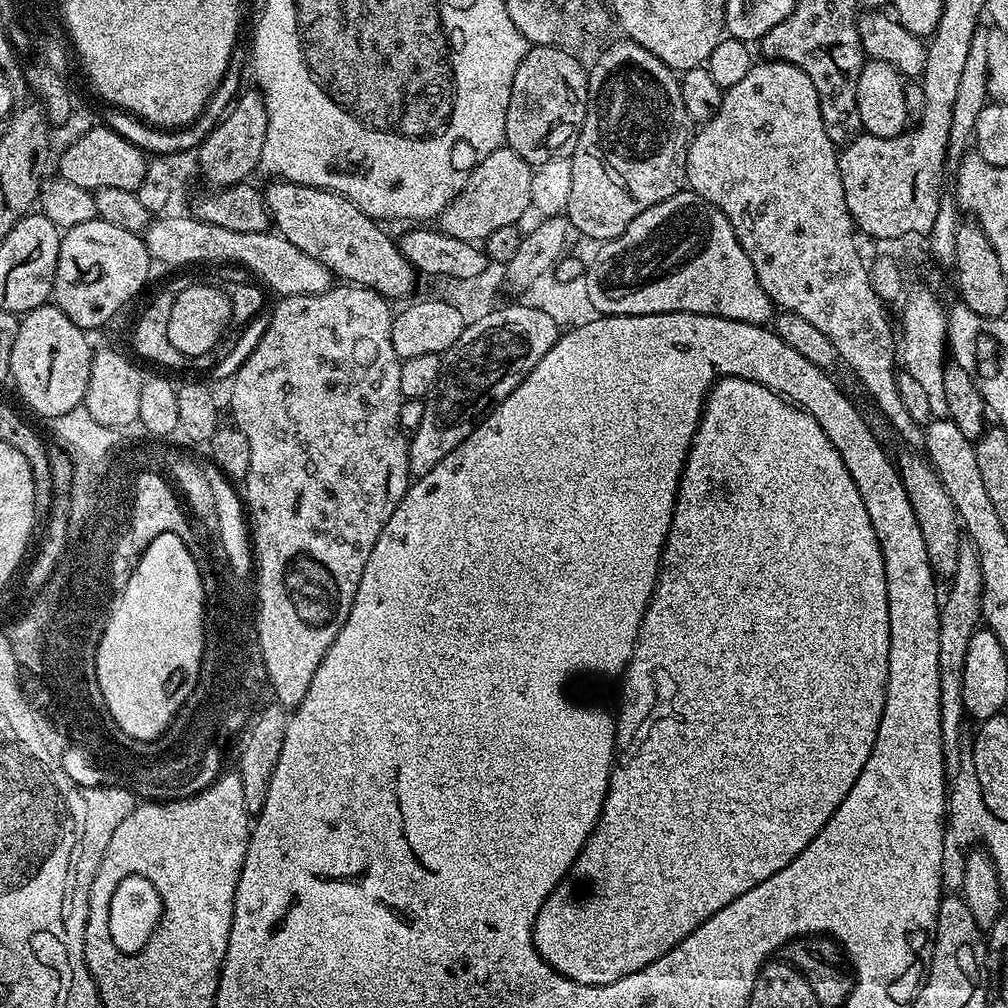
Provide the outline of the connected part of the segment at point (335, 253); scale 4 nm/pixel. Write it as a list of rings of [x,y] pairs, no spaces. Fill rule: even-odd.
[[[279,178],[273,179],[271,183],[269,188],[263,189],[264,201],[268,207],[271,223],[279,235],[294,242],[294,246],[298,246],[298,250],[302,250],[302,254],[310,254],[310,258],[322,262],[322,266],[326,266],[333,277],[340,279],[341,276],[344,279],[341,281],[374,290],[389,302],[400,299],[403,301],[408,298],[403,298],[403,296],[411,294],[412,287],[415,286],[416,279],[418,279],[418,273],[412,267],[412,263],[404,257],[404,253],[400,251],[399,243],[395,239],[391,240],[380,229],[383,227],[377,221],[371,220],[362,209],[354,206],[346,197],[338,195],[337,192],[314,186],[302,186]]]

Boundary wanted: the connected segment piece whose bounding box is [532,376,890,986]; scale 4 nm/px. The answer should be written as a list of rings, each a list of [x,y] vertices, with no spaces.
[[[726,376],[726,377],[723,377],[723,378],[720,378],[720,379],[717,379],[717,381],[716,381],[716,383],[715,383],[715,384],[713,384],[713,386],[712,386],[712,390],[711,390],[711,392],[709,392],[709,393],[708,393],[708,398],[707,398],[707,400],[705,400],[705,402],[704,402],[704,411],[703,411],[703,413],[702,413],[702,415],[701,415],[701,417],[700,417],[700,422],[699,422],[699,424],[697,424],[697,425],[696,425],[696,433],[694,433],[694,434],[693,434],[693,436],[692,436],[692,445],[691,445],[691,446],[690,446],[690,450],[689,450],[689,451],[688,451],[688,461],[687,461],[687,462],[685,462],[685,463],[684,463],[684,473],[683,473],[683,474],[682,474],[682,478],[681,478],[681,479],[680,479],[680,489],[679,489],[679,490],[678,490],[678,494],[677,494],[677,495],[676,495],[676,513],[675,513],[675,514],[673,514],[673,515],[672,515],[672,525],[671,525],[671,526],[670,526],[670,530],[669,530],[669,531],[668,531],[668,537],[667,537],[667,538],[666,538],[666,542],[665,542],[665,543],[664,543],[664,552],[663,552],[663,554],[662,554],[662,555],[660,555],[660,573],[659,573],[659,574],[658,574],[658,578],[657,578],[657,579],[656,579],[656,585],[655,585],[655,586],[654,586],[654,590],[653,590],[653,591],[652,591],[652,597],[651,597],[651,598],[650,598],[650,602],[649,602],[649,603],[648,603],[648,609],[647,609],[647,610],[646,610],[646,614],[645,614],[645,615],[644,615],[644,617],[643,617],[643,618],[642,618],[642,622],[641,622],[641,623],[640,623],[640,633],[639,633],[639,634],[638,634],[638,638],[637,638],[637,639],[636,639],[636,645],[635,645],[635,646],[634,646],[634,650],[633,650],[633,651],[632,651],[632,657],[631,657],[631,658],[630,658],[630,662],[629,662],[629,663],[628,663],[628,667],[627,667],[627,668],[625,668],[625,669],[624,669],[624,674],[623,674],[623,677],[622,677],[622,679],[621,679],[621,680],[620,680],[620,681],[619,681],[619,684],[618,684],[618,687],[620,687],[620,709],[618,709],[618,710],[617,710],[617,709],[615,709],[615,712],[614,712],[614,715],[615,715],[615,717],[616,717],[616,754],[615,754],[615,757],[614,757],[614,759],[613,759],[613,762],[612,762],[612,773],[611,773],[611,774],[610,774],[610,782],[609,782],[609,783],[608,783],[608,793],[607,793],[607,794],[606,794],[606,798],[605,798],[605,799],[604,799],[604,805],[603,805],[603,806],[602,806],[602,814],[601,814],[601,815],[600,815],[600,817],[599,817],[599,818],[598,818],[598,822],[597,822],[597,823],[596,823],[596,825],[595,825],[595,826],[594,826],[594,830],[593,830],[593,831],[592,831],[592,833],[591,833],[591,834],[590,834],[590,838],[589,838],[589,839],[588,839],[588,840],[587,840],[587,842],[586,842],[586,843],[584,843],[584,848],[583,848],[583,849],[582,849],[582,850],[581,850],[581,851],[580,851],[580,853],[579,853],[579,854],[578,854],[578,858],[577,858],[577,859],[576,859],[576,860],[575,860],[575,862],[573,862],[573,863],[572,863],[572,869],[571,869],[571,870],[570,870],[570,871],[568,871],[568,874],[567,874],[567,876],[565,876],[565,877],[564,877],[564,879],[563,879],[563,880],[561,880],[561,882],[560,882],[560,885],[558,885],[558,886],[557,886],[557,888],[556,888],[556,889],[554,889],[554,891],[553,891],[553,892],[551,892],[551,894],[549,894],[549,895],[548,895],[548,897],[547,897],[547,898],[546,898],[546,902],[545,902],[545,903],[544,903],[544,904],[541,904],[541,906],[540,906],[540,909],[539,909],[539,910],[538,910],[538,918],[537,918],[537,919],[536,919],[536,920],[535,920],[535,922],[534,922],[534,930],[533,930],[533,931],[532,931],[532,941],[533,941],[533,942],[534,942],[534,946],[535,946],[535,947],[536,947],[536,949],[537,949],[537,950],[538,950],[538,954],[539,954],[539,955],[540,955],[540,956],[541,956],[541,957],[542,957],[542,959],[543,959],[543,960],[544,960],[544,961],[545,961],[545,962],[547,962],[547,963],[548,963],[548,964],[549,964],[549,965],[550,965],[550,966],[551,966],[551,967],[552,967],[552,968],[553,968],[553,969],[554,969],[554,970],[558,970],[558,974],[562,974],[562,975],[563,975],[563,976],[565,976],[565,977],[566,977],[566,978],[570,978],[570,979],[571,979],[571,980],[573,980],[573,981],[574,981],[574,982],[578,982],[578,983],[579,983],[579,984],[585,984],[585,985],[586,985],[586,986],[598,986],[598,985],[599,985],[599,984],[609,984],[609,983],[610,983],[610,982],[618,982],[618,978],[626,978],[626,974],[634,974],[634,973],[635,973],[635,972],[637,972],[637,971],[638,971],[638,970],[642,970],[642,969],[643,969],[643,968],[645,968],[645,967],[646,967],[646,966],[650,966],[650,962],[654,962],[654,961],[655,961],[655,960],[657,960],[657,959],[658,959],[658,958],[662,958],[662,954],[666,954],[666,953],[667,953],[667,952],[669,952],[669,951],[670,951],[670,950],[674,950],[674,946],[678,946],[678,942],[682,942],[682,938],[686,938],[686,937],[687,937],[687,936],[689,936],[689,934],[691,934],[691,932],[693,932],[693,931],[694,931],[694,930],[698,930],[698,926],[702,926],[702,922],[706,922],[706,918],[710,918],[710,917],[711,917],[711,916],[712,916],[712,915],[714,915],[714,913],[715,913],[715,912],[717,912],[717,911],[718,911],[718,910],[722,910],[722,906],[730,906],[730,902],[734,902],[734,898],[738,898],[738,897],[739,897],[739,896],[741,896],[741,895],[742,895],[742,894],[746,894],[746,890],[754,890],[754,886],[758,886],[758,882],[766,882],[766,878],[770,878],[770,877],[771,877],[771,876],[773,876],[773,875],[774,875],[774,874],[778,874],[778,870],[782,870],[782,869],[783,869],[783,868],[785,868],[785,866],[786,866],[786,865],[788,865],[788,864],[789,864],[789,863],[790,863],[790,862],[794,862],[794,858],[798,858],[798,854],[802,854],[802,850],[806,850],[806,846],[810,846],[810,842],[811,842],[811,841],[812,841],[812,839],[814,839],[814,837],[816,837],[816,835],[817,835],[817,834],[818,834],[818,830],[822,830],[822,826],[826,826],[826,822],[830,822],[830,818],[831,818],[831,817],[832,817],[832,815],[833,815],[833,814],[834,814],[834,810],[838,810],[838,806],[842,806],[842,798],[846,798],[846,794],[850,794],[850,786],[854,786],[854,782],[858,782],[858,774],[862,774],[862,766],[866,766],[866,758],[870,758],[870,750],[874,750],[874,742],[875,742],[875,741],[876,741],[876,739],[877,739],[877,738],[878,738],[878,726],[879,726],[879,725],[880,725],[880,723],[881,723],[881,722],[882,722],[882,714],[883,714],[883,713],[884,713],[884,707],[885,707],[885,706],[886,706],[886,686],[887,686],[887,685],[888,685],[888,655],[889,655],[889,654],[890,654],[890,614],[889,614],[889,613],[888,613],[888,599],[887,599],[887,598],[886,598],[886,574],[885,574],[885,573],[884,573],[884,555],[883,555],[883,554],[882,554],[882,550],[881,550],[881,549],[880,549],[880,547],[879,547],[879,546],[878,546],[878,538],[877,538],[877,537],[876,537],[876,535],[875,535],[875,534],[874,534],[874,526],[873,526],[873,525],[872,525],[872,523],[871,523],[871,522],[870,522],[870,514],[866,514],[866,506],[865,506],[865,504],[864,504],[864,503],[863,503],[863,502],[862,502],[862,494],[858,494],[858,486],[854,486],[854,478],[850,478],[850,470],[846,470],[846,462],[842,462],[842,458],[841,458],[841,457],[840,457],[840,455],[839,455],[839,454],[838,454],[838,450],[834,450],[834,442],[830,442],[830,438],[826,438],[826,430],[822,430],[822,426],[818,426],[818,422],[814,422],[814,418],[813,418],[813,417],[812,417],[812,416],[811,416],[811,414],[809,414],[809,413],[808,413],[808,412],[806,412],[806,411],[804,411],[804,409],[802,409],[802,408],[798,408],[798,407],[796,407],[796,405],[795,405],[795,404],[793,404],[793,403],[792,403],[792,401],[790,401],[790,400],[786,400],[786,399],[784,399],[784,397],[783,397],[783,396],[780,396],[780,395],[779,395],[779,394],[777,394],[777,393],[776,393],[776,392],[771,392],[771,391],[770,391],[770,390],[769,390],[769,389],[768,389],[768,388],[767,388],[767,387],[766,387],[766,386],[762,386],[762,385],[761,385],[761,384],[759,384],[759,383],[758,383],[758,382],[754,382],[754,381],[753,381],[753,380],[741,380],[741,379],[739,379],[739,378],[737,378],[737,377],[735,377],[735,376]]]

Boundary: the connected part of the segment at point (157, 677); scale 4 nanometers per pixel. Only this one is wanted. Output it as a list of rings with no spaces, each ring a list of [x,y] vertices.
[[[155,533],[151,537],[153,539],[148,545],[143,545],[140,553],[140,559],[136,564],[135,570],[130,574],[126,588],[122,590],[122,599],[120,605],[108,617],[108,624],[104,628],[102,638],[96,647],[96,669],[98,670],[98,686],[102,690],[102,698],[106,698],[106,706],[108,712],[112,716],[112,720],[119,726],[123,732],[130,738],[138,738],[140,740],[157,740],[165,730],[170,726],[173,718],[179,712],[179,708],[186,698],[190,697],[190,692],[201,683],[201,679],[196,675],[196,663],[202,659],[200,652],[200,636],[205,632],[205,593],[204,583],[199,566],[196,564],[195,558],[191,556],[190,550],[184,545],[183,538],[172,533]]]

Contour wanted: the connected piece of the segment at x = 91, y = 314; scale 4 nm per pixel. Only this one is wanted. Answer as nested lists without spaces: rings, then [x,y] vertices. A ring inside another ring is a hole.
[[[99,218],[81,222],[60,237],[51,299],[78,327],[100,328],[123,304],[130,303],[143,290],[152,267],[152,256],[137,233]]]

